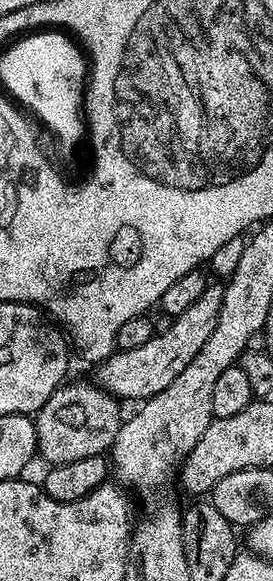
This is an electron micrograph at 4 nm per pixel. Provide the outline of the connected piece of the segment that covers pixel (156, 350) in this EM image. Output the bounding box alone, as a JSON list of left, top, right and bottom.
[95,283,224,402]

